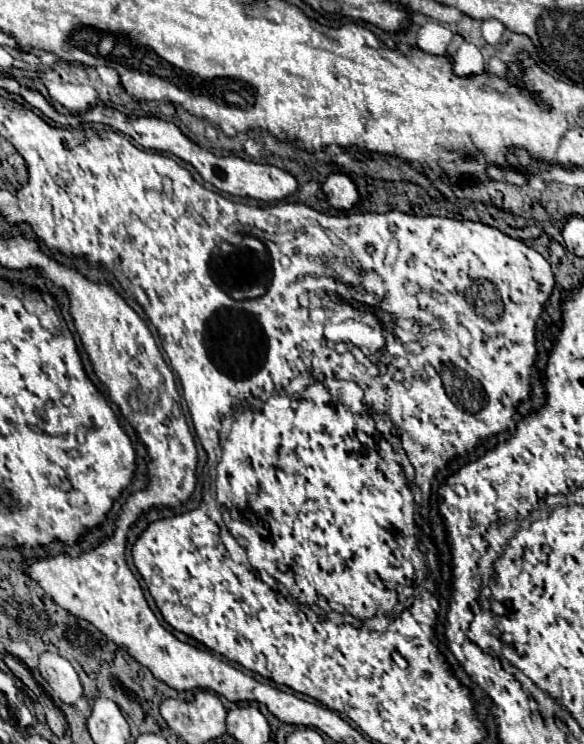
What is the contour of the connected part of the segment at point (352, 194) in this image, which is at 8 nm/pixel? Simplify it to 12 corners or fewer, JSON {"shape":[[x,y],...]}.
{"shape":[[345,173],[329,175],[323,185],[329,205],[351,209],[359,199]]}

